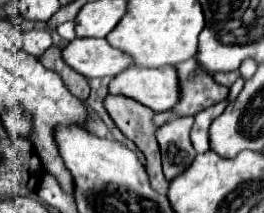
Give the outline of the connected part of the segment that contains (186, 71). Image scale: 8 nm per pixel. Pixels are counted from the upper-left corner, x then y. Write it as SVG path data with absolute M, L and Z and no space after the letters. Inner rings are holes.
M196 57L188 59L184 63L178 63L176 69L178 69L178 77L180 77L182 97L180 97L178 105L174 107L174 115L178 115L178 117L196 115L196 113L204 111L206 107L212 107L228 97L228 87L210 79L210 75L198 67Z

